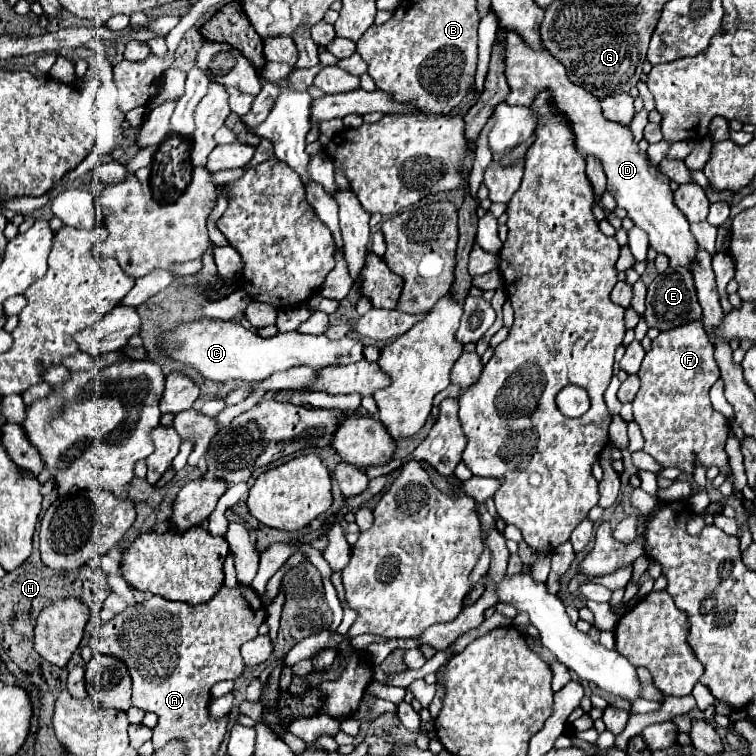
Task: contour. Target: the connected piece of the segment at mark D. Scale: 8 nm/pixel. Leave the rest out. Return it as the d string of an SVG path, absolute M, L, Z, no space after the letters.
M507 31L505 43L507 43L505 77L511 87L511 93L505 103L529 107L541 89L549 89L557 109L573 125L577 149L581 153L593 155L601 161L605 175L607 175L607 191L615 197L617 207L625 209L629 213L629 217L633 219L633 223L649 235L649 243L657 253L665 253L669 257L671 267L679 267L679 265L689 267L695 257L695 251L697 251L697 241L695 241L693 233L689 231L689 221L675 207L669 179L659 169L659 165L651 163L646 157L646 153L642 153L638 144L633 140L629 126L621 125L617 121L609 121L601 113L599 97L595 97L593 93L587 93L583 87L571 83L565 67L555 57L551 57L551 53L529 49L521 41L521 37L513 31Z

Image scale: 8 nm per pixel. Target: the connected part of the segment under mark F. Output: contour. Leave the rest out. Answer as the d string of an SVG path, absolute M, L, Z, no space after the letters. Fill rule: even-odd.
M687 323L679 329L659 333L639 369L641 389L632 401L633 416L641 427L645 441L643 451L661 467L677 467L683 473L693 473L697 465L703 465L705 469L717 467L725 471L727 479L733 483L735 479L725 453L729 421L711 407L707 395L711 385L719 379L719 367L713 355L715 345L701 325ZM683 425L689 433L687 429L683 433ZM667 441L671 441L671 447L667 447Z

